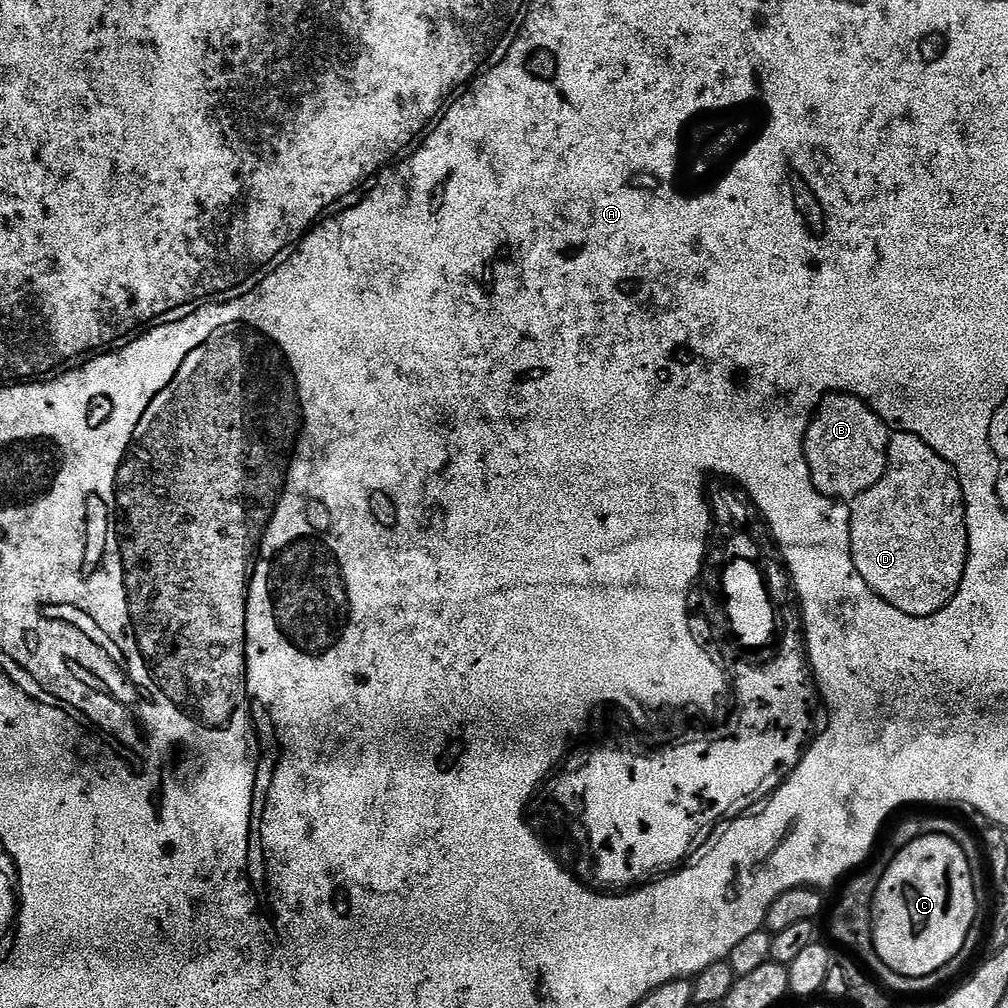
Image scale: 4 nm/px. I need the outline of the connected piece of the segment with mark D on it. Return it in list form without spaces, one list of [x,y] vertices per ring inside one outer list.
[[[893,431],[888,438],[888,465],[882,478],[874,486],[870,486],[870,490],[858,494],[855,500],[851,501],[850,546],[852,547],[854,566],[858,566],[858,574],[862,574],[862,578],[866,578],[866,586],[870,586],[870,590],[874,590],[874,594],[878,594],[883,600],[890,602],[890,606],[902,610],[902,614],[911,616],[932,616],[935,612],[941,612],[956,597],[956,592],[960,589],[960,583],[964,577],[964,567],[968,561],[968,531],[964,513],[964,495],[960,489],[956,471],[938,453],[930,450],[930,446],[926,446],[926,442],[922,442],[922,438],[909,432]]]

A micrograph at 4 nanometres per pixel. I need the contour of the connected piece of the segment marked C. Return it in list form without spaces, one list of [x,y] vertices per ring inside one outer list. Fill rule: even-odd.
[[[923,836],[899,849],[889,859],[888,869],[872,899],[872,941],[879,963],[896,972],[892,974],[897,977],[943,973],[943,968],[963,950],[972,932],[976,895],[978,889],[972,881],[972,867],[958,841],[945,836]]]

